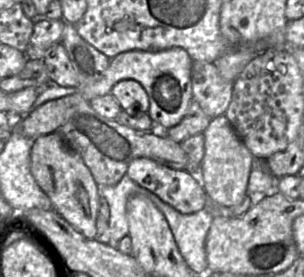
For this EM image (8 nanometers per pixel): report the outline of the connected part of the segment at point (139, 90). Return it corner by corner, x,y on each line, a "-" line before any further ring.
133,79
117,82
111,89
111,95
121,106
122,110
134,116
147,113
149,99
142,85

